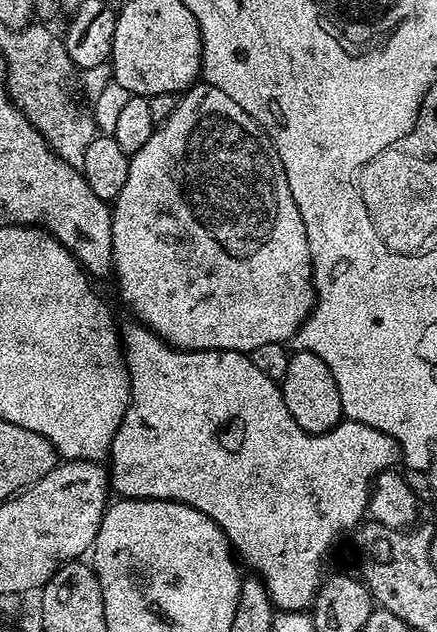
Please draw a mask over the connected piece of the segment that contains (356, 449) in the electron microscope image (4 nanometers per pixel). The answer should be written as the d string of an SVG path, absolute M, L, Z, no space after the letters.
M133 324L127 330L123 329L120 334L120 345L122 348L122 357L126 359L126 371L130 373L130 403L124 412L124 420L120 420L120 428L116 428L116 436L112 436L112 444L108 451L108 471L109 471L109 489L113 491L119 499L123 498L159 498L160 500L168 500L169 502L179 502L180 504L188 504L192 508L196 508L200 512L204 512L204 516L208 516L215 524L224 532L224 536L230 541L230 549L240 559L243 567L251 566L253 573L265 582L271 600L274 601L275 607L279 611L283 610L306 610L314 601L314 595L318 592L318 587L324 581L324 573L322 574L322 561L330 554L330 549L338 542L338 537L347 530L353 531L367 517L368 507L370 504L370 484L373 482L380 472L397 467L400 462L400 443L395 438L388 436L384 432L380 432L376 428L372 428L368 424L339 424L333 426L328 432L323 434L309 434L304 432L304 428L300 428L300 424L296 424L296 420L292 420L292 412L288 412L288 404L284 404L284 396L279 383L273 382L268 376L264 376L264 372L254 372L253 366L250 365L249 353L241 350L176 350L173 346L166 345L164 339L159 338L152 330L147 330L141 324Z

